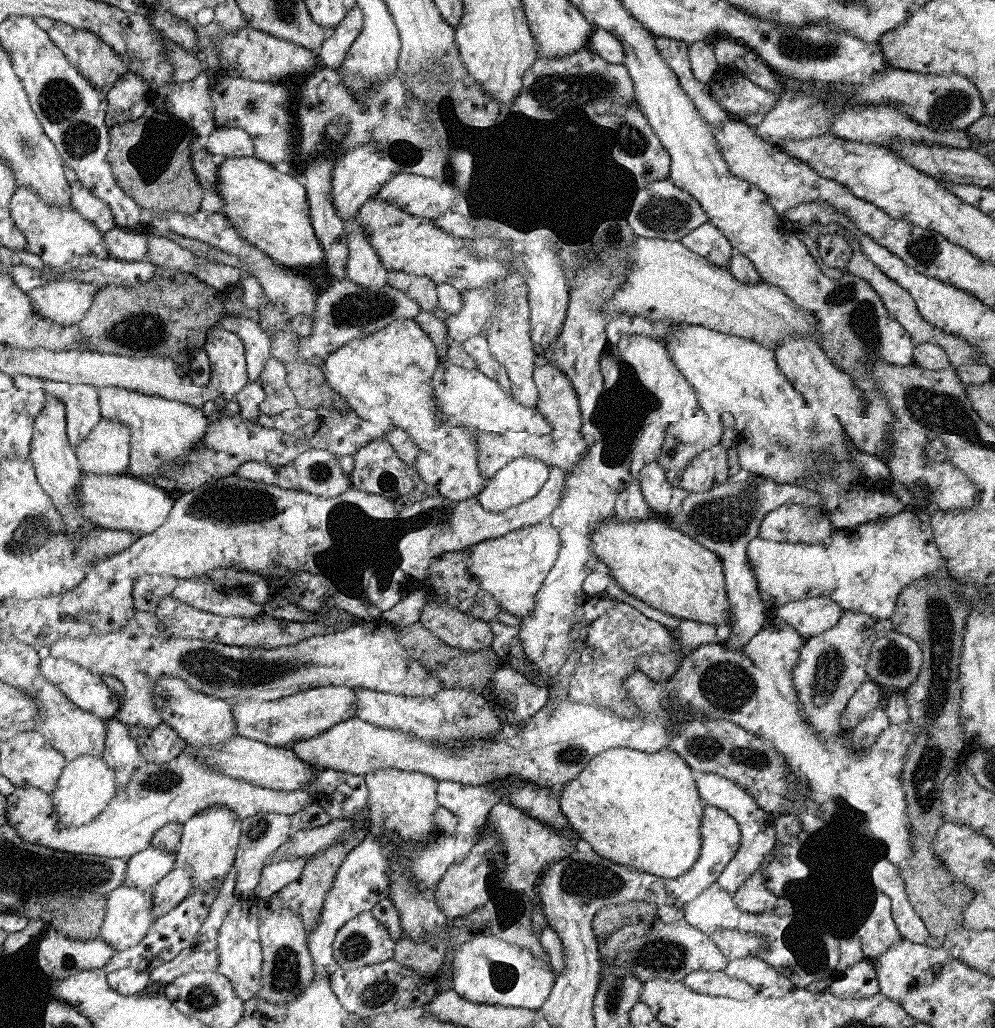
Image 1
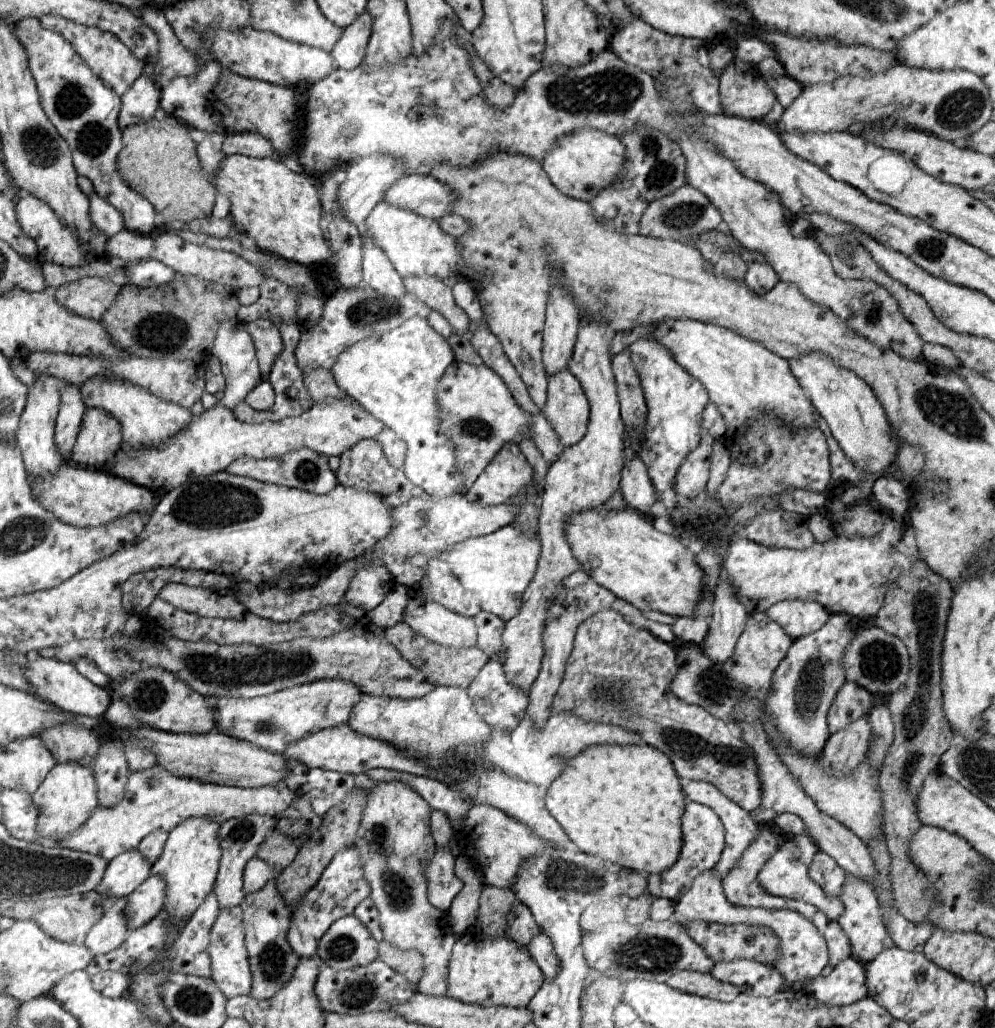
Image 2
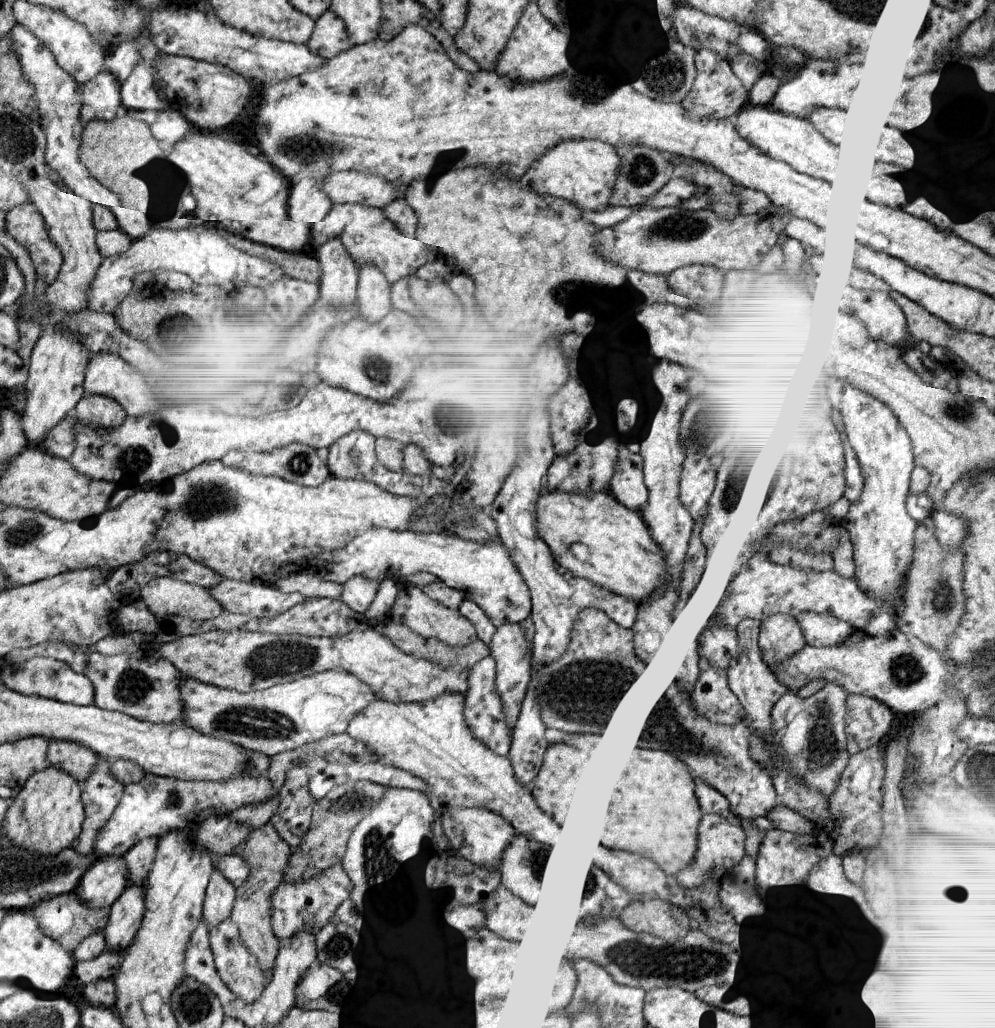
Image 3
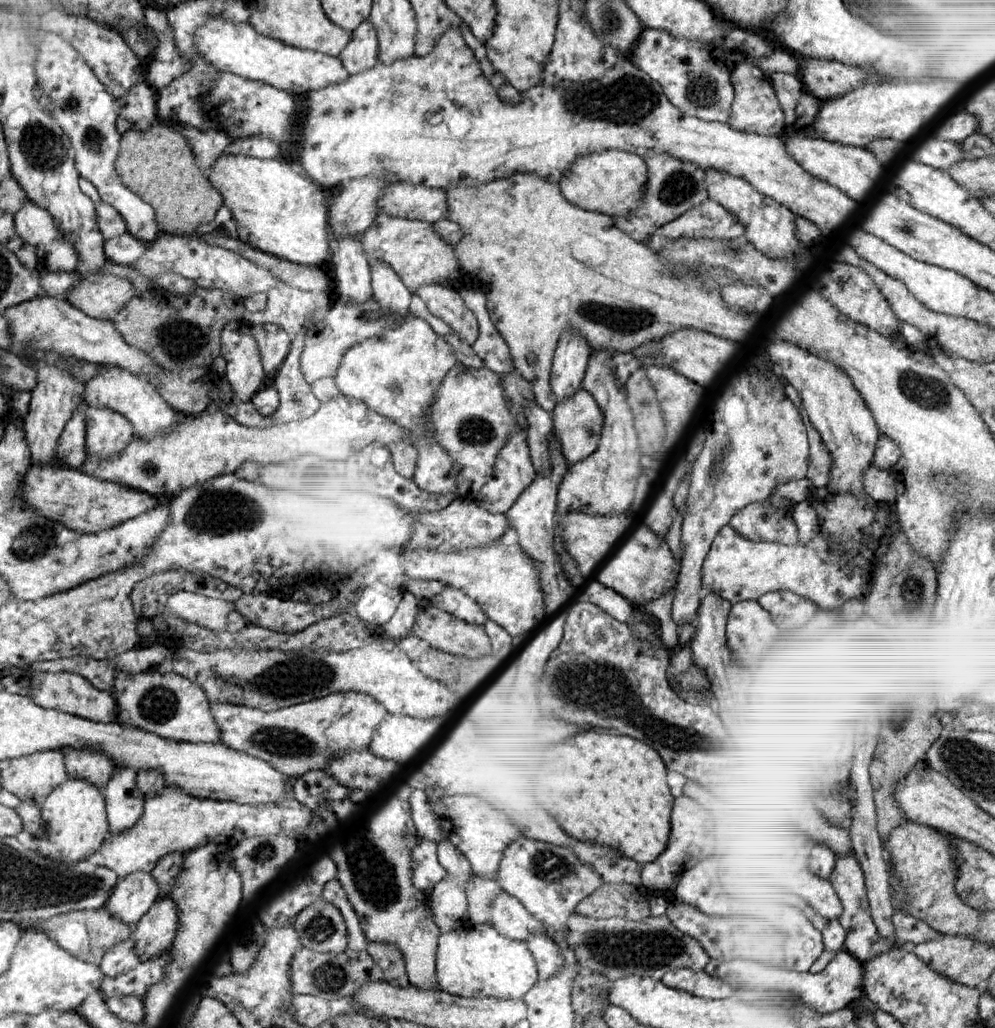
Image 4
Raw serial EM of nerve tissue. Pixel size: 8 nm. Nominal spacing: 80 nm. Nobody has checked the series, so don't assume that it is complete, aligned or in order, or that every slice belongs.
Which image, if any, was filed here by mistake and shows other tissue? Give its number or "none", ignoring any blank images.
none

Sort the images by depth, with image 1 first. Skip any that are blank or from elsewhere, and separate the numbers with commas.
1, 2, 4, 3

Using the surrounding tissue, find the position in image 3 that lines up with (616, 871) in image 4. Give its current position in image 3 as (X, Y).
(652, 886)

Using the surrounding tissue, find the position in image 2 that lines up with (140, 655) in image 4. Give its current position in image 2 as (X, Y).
(129, 646)

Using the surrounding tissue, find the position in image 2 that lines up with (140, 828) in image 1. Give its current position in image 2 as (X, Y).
(127, 827)

